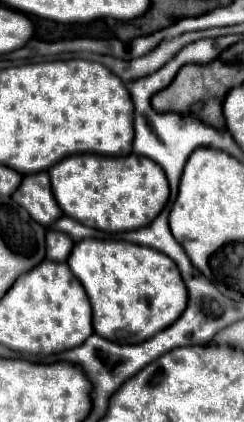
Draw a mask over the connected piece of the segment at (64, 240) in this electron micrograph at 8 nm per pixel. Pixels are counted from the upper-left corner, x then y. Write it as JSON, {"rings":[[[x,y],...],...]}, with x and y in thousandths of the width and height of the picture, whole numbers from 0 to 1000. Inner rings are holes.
{"rings":[[[193,547],[193,614],[275,618],[299,590],[299,566],[258,547]]]}

